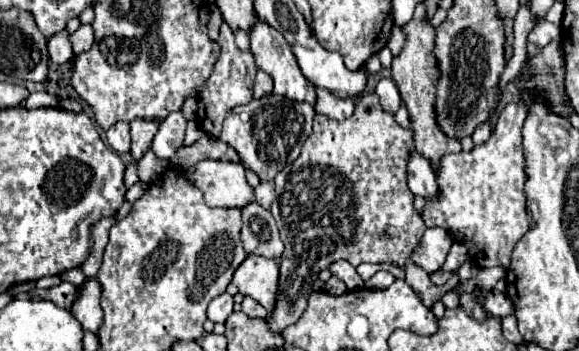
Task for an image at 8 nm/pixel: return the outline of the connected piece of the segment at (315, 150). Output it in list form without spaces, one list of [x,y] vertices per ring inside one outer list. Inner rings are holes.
[[[363,93],[355,103],[355,113],[345,121],[337,123],[337,119],[331,119],[327,115],[315,115],[313,133],[303,143],[301,155],[275,177],[277,197],[271,205],[271,213],[281,231],[285,251],[281,255],[279,265],[281,277],[277,305],[267,317],[271,331],[281,333],[287,325],[293,325],[301,317],[307,305],[307,297],[311,295],[313,275],[323,269],[329,269],[337,259],[345,259],[353,267],[361,263],[391,263],[403,269],[405,281],[427,307],[433,307],[435,301],[439,301],[449,289],[457,285],[459,277],[455,273],[443,287],[435,287],[429,281],[429,273],[421,271],[421,267],[417,267],[411,259],[413,251],[417,249],[417,243],[421,241],[421,235],[427,229],[421,215],[413,207],[413,193],[407,187],[405,163],[411,149],[413,131],[399,127],[395,115],[381,107],[379,97],[375,93]]]

